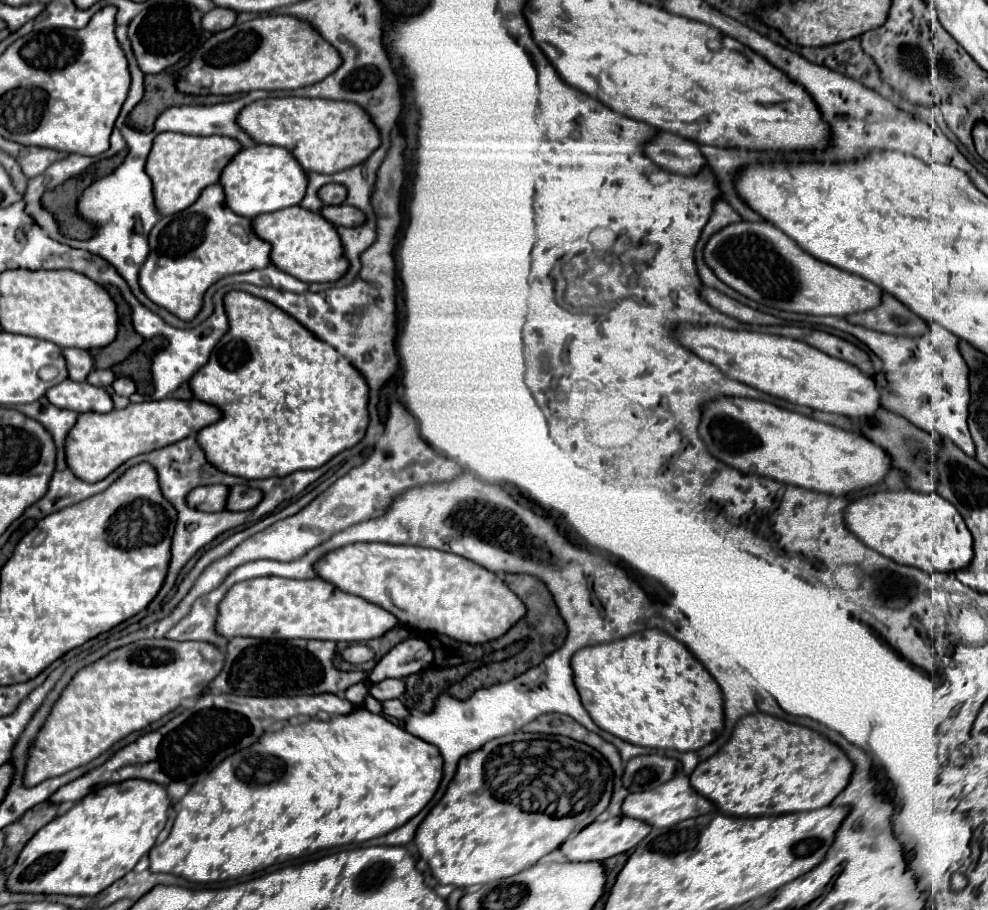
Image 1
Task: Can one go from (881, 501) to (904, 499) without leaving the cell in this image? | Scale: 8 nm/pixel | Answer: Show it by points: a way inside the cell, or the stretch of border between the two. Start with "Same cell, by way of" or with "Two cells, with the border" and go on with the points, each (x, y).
Same cell, by way of (897, 498)

